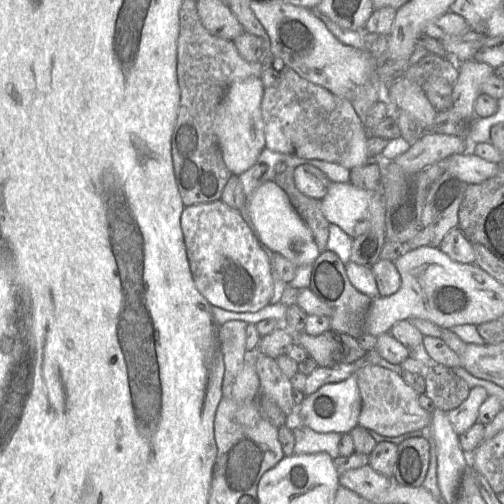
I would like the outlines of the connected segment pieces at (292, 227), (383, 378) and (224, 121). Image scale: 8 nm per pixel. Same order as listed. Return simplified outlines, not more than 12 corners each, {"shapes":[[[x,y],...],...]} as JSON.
{"shapes":[[[268,181],[248,209],[259,238],[297,268],[321,252],[287,193]],[[357,371],[358,424],[382,436],[428,430],[431,413],[400,374]],[[260,78],[226,90],[214,118],[232,175],[265,148]]]}

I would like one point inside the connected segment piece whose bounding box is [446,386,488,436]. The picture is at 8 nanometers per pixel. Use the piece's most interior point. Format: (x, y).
(461, 418)

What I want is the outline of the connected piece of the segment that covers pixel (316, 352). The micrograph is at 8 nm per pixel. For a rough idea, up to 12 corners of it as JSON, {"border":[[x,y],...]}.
{"border":[[332,329],[295,333],[318,366],[350,364],[366,354],[357,338]]}

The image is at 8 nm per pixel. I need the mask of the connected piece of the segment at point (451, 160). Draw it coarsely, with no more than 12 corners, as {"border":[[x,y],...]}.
{"border":[[472,152],[442,162],[445,172],[467,184],[494,177],[500,164]]}

